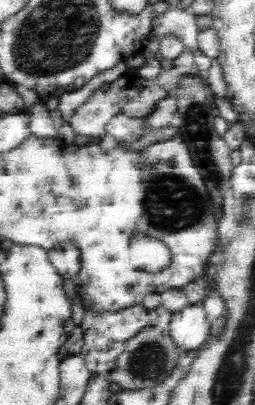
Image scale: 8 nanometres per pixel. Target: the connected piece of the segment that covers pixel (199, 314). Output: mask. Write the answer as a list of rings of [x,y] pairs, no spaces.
[[[202,302],[196,306],[186,305],[172,313],[169,322],[170,338],[182,351],[194,351],[210,335],[210,322],[204,312]]]

